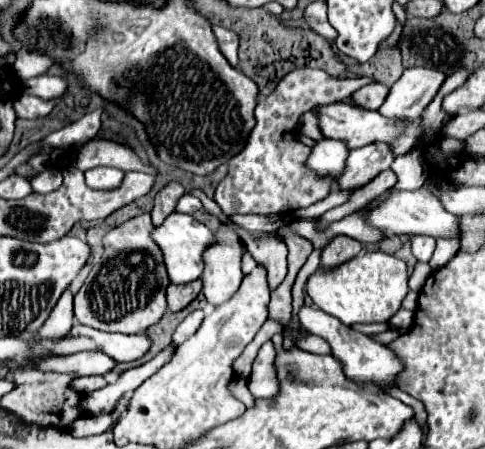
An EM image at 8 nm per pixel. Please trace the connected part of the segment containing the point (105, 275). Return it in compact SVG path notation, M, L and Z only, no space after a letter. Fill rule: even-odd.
M143 213L105 235L105 251L99 263L93 265L73 301L73 313L81 325L107 333L137 335L145 333L147 327L153 327L165 315L165 291L171 281L167 279L163 253L151 239L151 231L151 217L149 213Z

